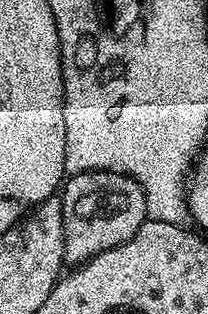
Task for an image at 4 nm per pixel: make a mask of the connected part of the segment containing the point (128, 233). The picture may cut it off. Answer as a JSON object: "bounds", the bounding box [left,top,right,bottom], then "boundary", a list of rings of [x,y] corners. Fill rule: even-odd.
{"bounds":[59,170,148,264],"boundary":[[[91,170],[71,175],[63,183],[59,200],[62,204],[62,220],[64,221],[64,260],[68,264],[88,262],[94,256],[130,240],[134,236],[134,232],[138,232],[138,228],[148,218],[146,196],[142,192],[142,188],[133,178],[118,172]]]}

